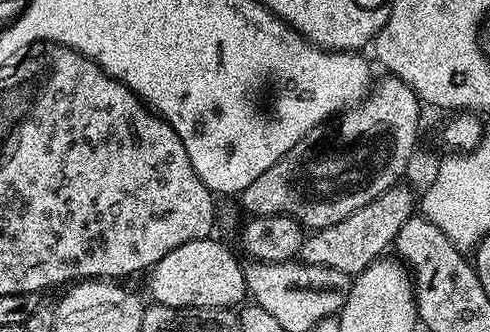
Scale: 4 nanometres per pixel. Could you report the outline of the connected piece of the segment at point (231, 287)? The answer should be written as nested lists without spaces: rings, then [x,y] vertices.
[[[210,236],[191,240],[187,244],[179,244],[179,248],[167,252],[167,256],[163,256],[163,260],[159,260],[153,265],[148,278],[150,277],[149,290],[153,293],[152,301],[156,305],[170,306],[171,308],[183,308],[184,306],[233,308],[246,301],[245,266],[223,243],[216,242],[215,239],[216,237]]]

